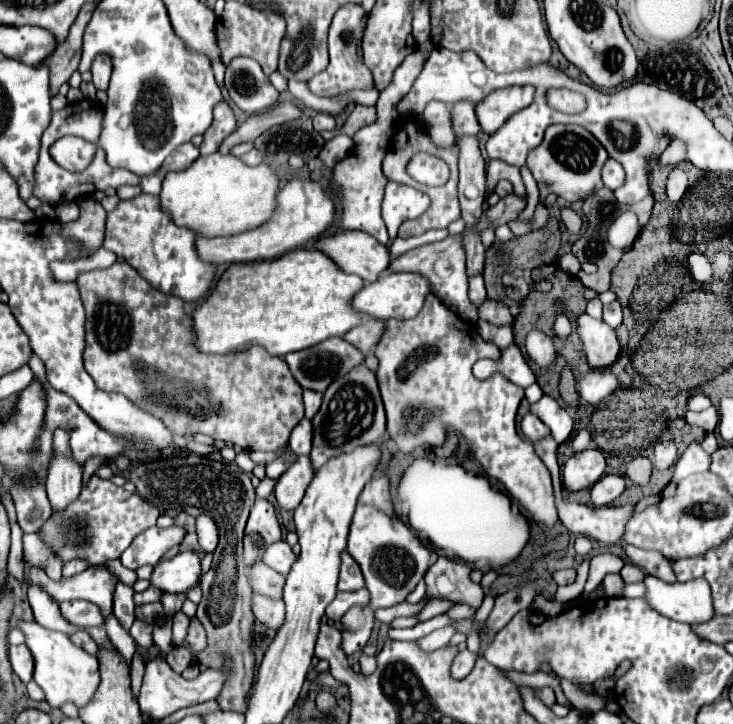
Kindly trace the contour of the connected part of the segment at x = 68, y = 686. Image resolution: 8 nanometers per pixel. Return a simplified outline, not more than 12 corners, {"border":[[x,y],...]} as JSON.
{"border":[[20,622],[46,702],[88,704],[96,656],[66,634]]}

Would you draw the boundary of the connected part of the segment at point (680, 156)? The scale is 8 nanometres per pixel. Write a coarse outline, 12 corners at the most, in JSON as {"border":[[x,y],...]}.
{"border":[[674,140],[660,156],[664,164],[686,158],[686,144]]}

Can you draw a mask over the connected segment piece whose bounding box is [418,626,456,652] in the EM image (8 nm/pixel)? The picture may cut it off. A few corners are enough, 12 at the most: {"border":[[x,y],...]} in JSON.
{"border":[[456,628],[436,630],[418,640],[422,650],[438,650],[446,646]]}

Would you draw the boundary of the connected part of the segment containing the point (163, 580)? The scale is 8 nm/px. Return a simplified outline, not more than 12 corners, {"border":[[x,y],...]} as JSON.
{"border":[[192,550],[156,564],[150,582],[180,594],[196,586],[200,556]]}

